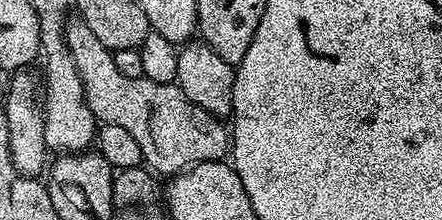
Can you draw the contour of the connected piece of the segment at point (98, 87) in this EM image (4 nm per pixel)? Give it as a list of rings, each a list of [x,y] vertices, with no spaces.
[[[71,18],[64,30],[68,53],[72,53],[72,61],[76,61],[76,73],[80,73],[86,103],[95,120],[121,125],[140,144],[143,164],[151,172],[170,177],[195,167],[197,163],[216,163],[227,158],[232,147],[232,135],[227,124],[225,127],[221,118],[209,115],[188,101],[177,82],[124,77],[124,73],[116,69],[113,54],[100,45],[83,19]]]

